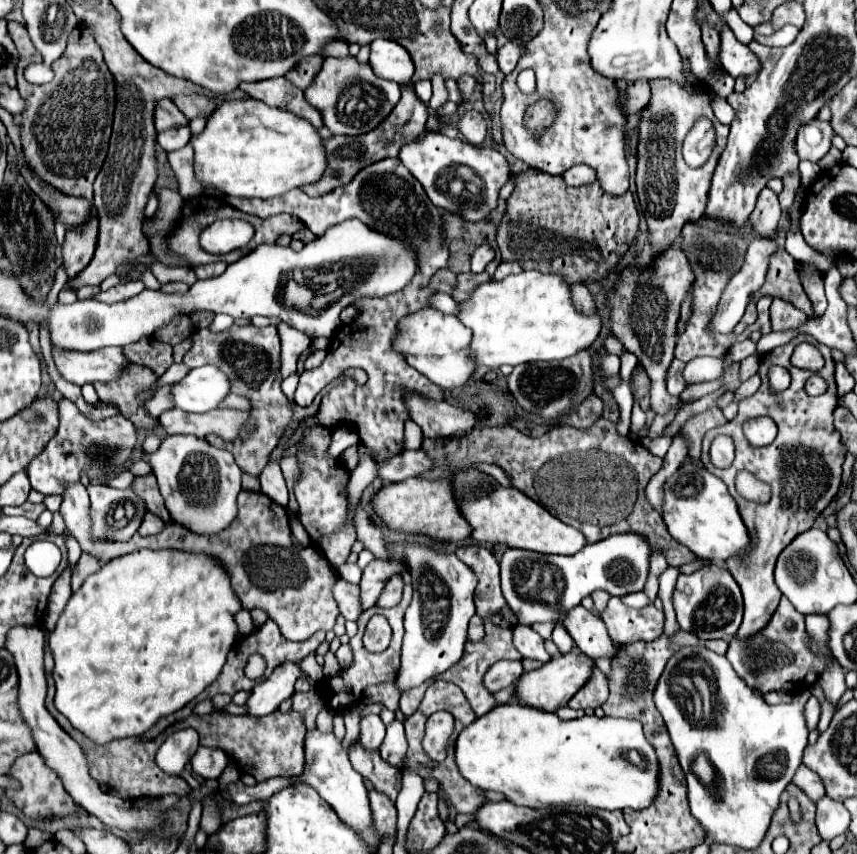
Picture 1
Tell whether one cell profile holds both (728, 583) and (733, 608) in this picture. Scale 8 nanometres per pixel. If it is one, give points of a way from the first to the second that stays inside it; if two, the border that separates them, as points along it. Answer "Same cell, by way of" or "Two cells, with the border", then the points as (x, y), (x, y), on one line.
Same cell, by way of (737, 593)

